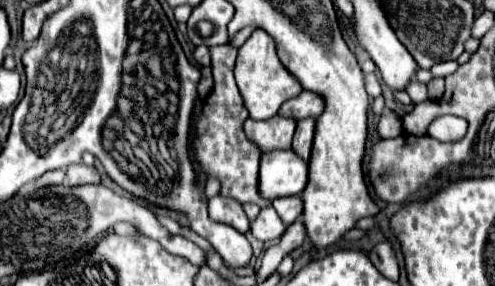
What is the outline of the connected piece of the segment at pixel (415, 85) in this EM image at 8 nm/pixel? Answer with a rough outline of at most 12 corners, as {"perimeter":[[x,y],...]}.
{"perimeter":[[411,82],[405,90],[415,104],[425,102],[427,86]]}

